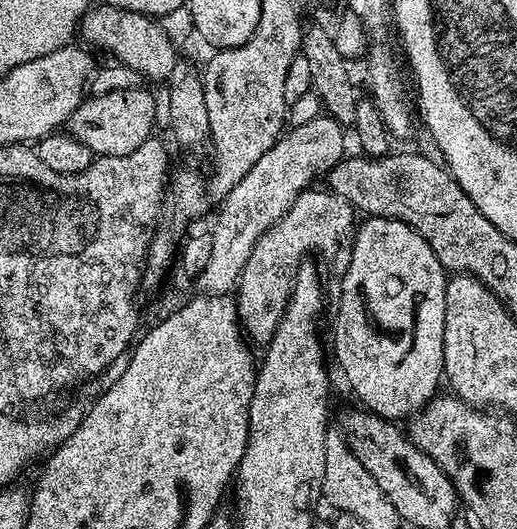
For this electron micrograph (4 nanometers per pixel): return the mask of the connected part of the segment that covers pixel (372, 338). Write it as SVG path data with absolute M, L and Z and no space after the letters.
M366 217L358 233L353 234L354 246L345 262L346 274L342 277L342 294L338 297L338 314L334 317L334 357L350 384L350 389L359 397L361 404L371 413L387 419L409 419L420 412L439 392L438 384L444 381L444 315L446 314L447 270L443 269L440 259L428 247L428 243L405 221L393 221L391 217Z

